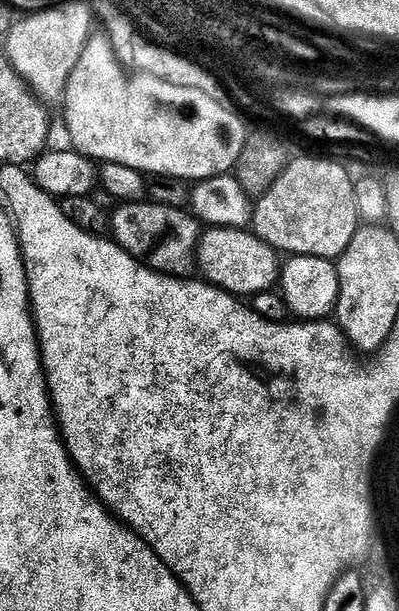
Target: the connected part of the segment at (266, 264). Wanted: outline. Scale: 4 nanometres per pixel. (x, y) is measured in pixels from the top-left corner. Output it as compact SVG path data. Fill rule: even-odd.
M209 227L208 230L202 234L201 237L201 246L199 248L199 267L200 270L203 272L205 270L204 278L208 280L208 282L212 283L214 287L220 287L223 291L228 291L230 295L236 295L238 297L246 297L245 295L257 295L260 293L260 291L269 291L278 286L281 272L283 270L283 263L280 259L278 252L274 251L272 247L269 246L269 244L265 243L261 240L259 236L257 236L256 233L254 233L252 230L249 229L238 229L236 227Z

